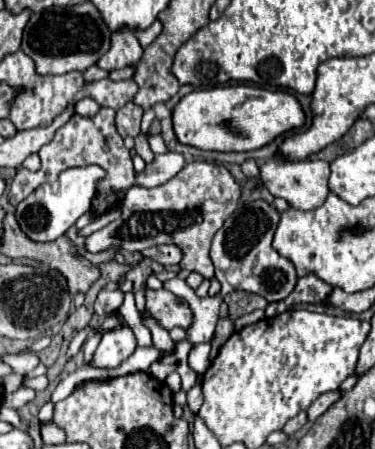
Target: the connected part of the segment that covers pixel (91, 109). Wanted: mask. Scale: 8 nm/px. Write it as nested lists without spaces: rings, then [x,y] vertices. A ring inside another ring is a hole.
[[[84,98],[84,100],[80,100],[80,102],[76,104],[76,112],[82,114],[82,116],[92,116],[92,114],[98,112],[98,108],[100,108],[100,106],[98,106],[92,98]]]

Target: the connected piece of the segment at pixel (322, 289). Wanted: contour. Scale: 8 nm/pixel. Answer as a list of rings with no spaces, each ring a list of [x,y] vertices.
[[[306,274],[298,280],[294,292],[286,298],[266,306],[266,316],[276,316],[280,312],[286,312],[294,304],[318,304],[326,300],[326,296],[332,292],[332,286],[320,280],[316,274]]]

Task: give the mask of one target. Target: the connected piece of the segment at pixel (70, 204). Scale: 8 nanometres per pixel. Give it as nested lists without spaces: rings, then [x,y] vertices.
[[[88,166],[88,168],[68,168],[60,174],[58,186],[52,188],[50,184],[42,184],[36,188],[26,200],[16,206],[16,220],[24,234],[36,242],[50,242],[60,238],[76,220],[90,210],[92,200],[98,196],[100,180],[106,176],[104,168]]]

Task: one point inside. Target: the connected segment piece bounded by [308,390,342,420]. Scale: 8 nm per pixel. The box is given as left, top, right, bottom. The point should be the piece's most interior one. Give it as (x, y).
(329, 398)

